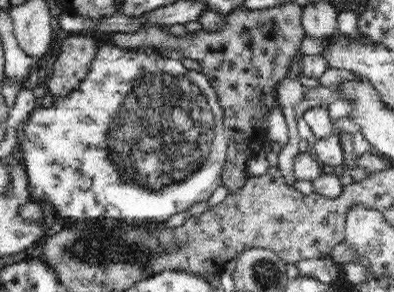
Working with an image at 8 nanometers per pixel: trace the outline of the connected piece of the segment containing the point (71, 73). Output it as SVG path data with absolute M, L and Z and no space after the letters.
M76 34L69 35L60 43L59 55L53 65L53 73L48 81L48 90L54 98L61 98L63 95L69 94L70 91L77 88L77 84L85 78L85 74L89 72L89 68L95 60L97 54L97 44L92 35Z

